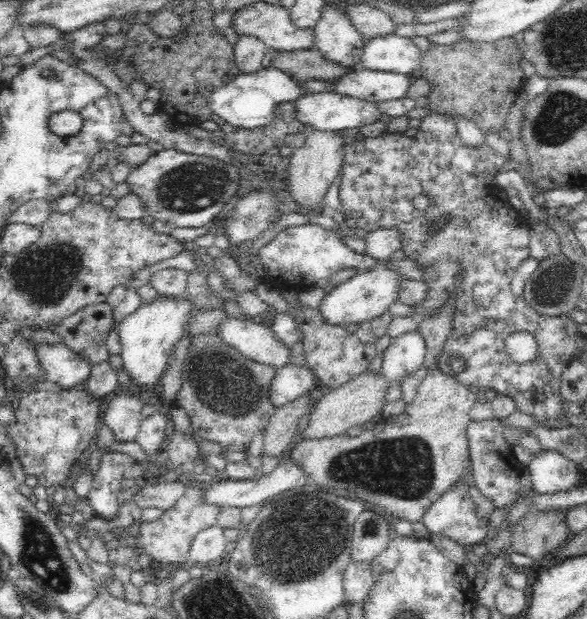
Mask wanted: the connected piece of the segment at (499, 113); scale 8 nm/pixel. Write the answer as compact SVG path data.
M513 36L496 41L462 39L445 46L431 43L423 53L422 65L413 74L433 83L429 105L436 114L463 115L478 124L483 134L505 128L508 107L514 103L520 85L526 81L520 66L520 53Z

